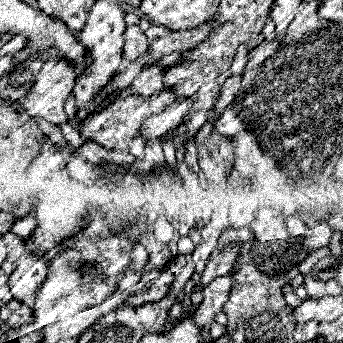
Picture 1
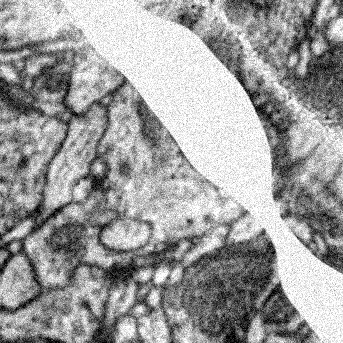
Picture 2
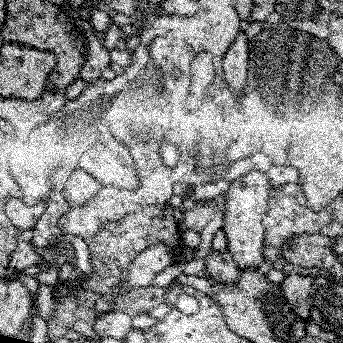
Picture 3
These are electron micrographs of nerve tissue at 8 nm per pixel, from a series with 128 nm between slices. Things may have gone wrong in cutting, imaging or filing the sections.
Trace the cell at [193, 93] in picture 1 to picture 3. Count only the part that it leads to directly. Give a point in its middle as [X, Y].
[33, 21]

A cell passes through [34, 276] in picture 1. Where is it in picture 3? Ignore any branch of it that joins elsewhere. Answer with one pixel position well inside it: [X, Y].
[246, 202]

